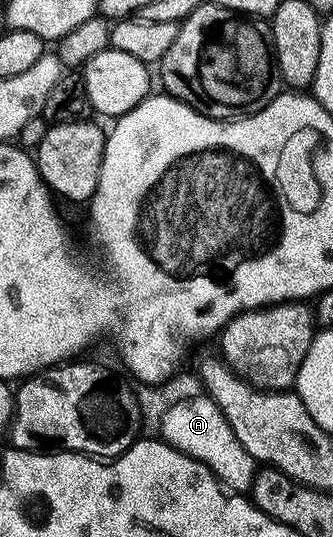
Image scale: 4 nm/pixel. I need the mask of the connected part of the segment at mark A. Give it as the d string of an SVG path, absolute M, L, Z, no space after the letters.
M201 395L174 402L160 417L159 436L170 447L182 451L190 459L198 459L198 463L205 465L225 490L241 495L251 490L258 472L257 462L252 460L250 451L238 443L238 435L234 435L230 423L226 423L226 415L222 415L211 397Z

